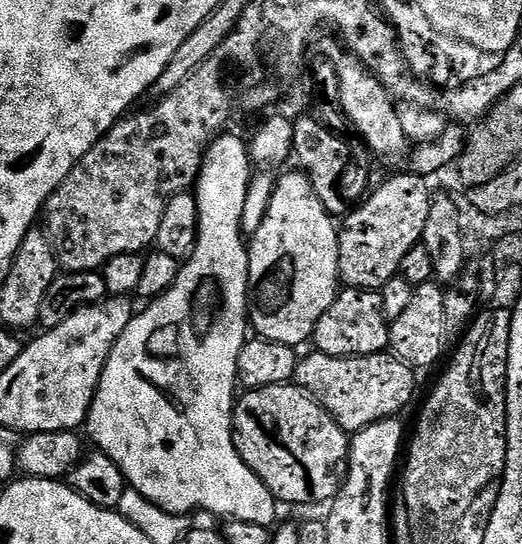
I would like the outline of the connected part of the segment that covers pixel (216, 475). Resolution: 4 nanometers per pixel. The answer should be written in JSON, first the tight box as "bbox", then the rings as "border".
{"bbox":[85,134,255,522],"border":[[[224,134],[224,135],[222,135],[222,136],[219,136],[219,137],[217,137],[217,139],[216,139],[216,140],[214,140],[214,142],[212,142],[212,143],[211,143],[211,147],[210,147],[210,148],[208,148],[208,149],[207,149],[207,157],[206,157],[206,159],[204,159],[204,160],[203,160],[203,169],[202,169],[202,171],[201,171],[201,172],[200,172],[200,175],[199,175],[199,179],[198,179],[198,181],[197,181],[197,183],[196,183],[196,184],[195,184],[195,185],[194,185],[194,188],[193,188],[193,195],[194,195],[194,198],[195,198],[195,201],[196,201],[196,202],[197,202],[197,210],[198,210],[198,211],[199,211],[199,238],[198,238],[198,240],[197,240],[197,242],[196,242],[196,243],[195,243],[195,249],[194,249],[194,250],[193,250],[193,254],[192,254],[192,255],[191,255],[191,256],[190,256],[190,258],[189,258],[189,259],[187,259],[187,261],[186,261],[186,262],[185,262],[185,263],[184,263],[184,264],[183,264],[183,265],[182,265],[182,267],[180,267],[180,270],[179,270],[179,273],[178,273],[178,274],[177,274],[177,282],[175,282],[175,283],[174,283],[174,284],[173,284],[173,286],[172,286],[172,287],[171,287],[171,288],[170,288],[170,290],[169,290],[169,291],[167,291],[167,292],[166,292],[166,294],[164,294],[164,296],[158,296],[158,298],[156,298],[156,300],[153,300],[153,301],[150,301],[150,303],[148,303],[148,304],[147,304],[147,305],[146,305],[146,307],[147,307],[147,309],[145,309],[145,310],[144,310],[144,312],[143,312],[143,309],[142,309],[142,310],[139,310],[139,311],[136,311],[136,313],[135,313],[135,317],[134,317],[134,318],[132,318],[132,319],[131,319],[131,321],[130,321],[130,322],[129,322],[129,326],[125,326],[125,334],[121,334],[121,338],[117,338],[117,346],[113,346],[113,350],[112,350],[112,351],[111,351],[111,353],[110,353],[110,354],[109,354],[109,358],[108,358],[108,359],[107,359],[107,365],[106,365],[106,366],[105,366],[105,370],[104,370],[104,371],[103,371],[103,373],[102,373],[102,374],[101,374],[101,378],[100,378],[100,379],[99,379],[99,385],[98,385],[98,386],[96,386],[96,388],[95,388],[95,400],[94,400],[94,402],[92,402],[92,403],[91,403],[91,409],[90,409],[90,410],[89,410],[89,414],[88,414],[88,415],[87,415],[87,422],[86,422],[86,425],[85,425],[85,432],[86,432],[86,435],[87,435],[87,436],[88,436],[88,437],[89,437],[89,440],[90,440],[90,436],[89,436],[89,435],[91,435],[91,440],[92,440],[92,442],[93,442],[93,443],[95,443],[95,445],[94,445],[94,447],[95,447],[95,448],[96,448],[96,449],[98,449],[98,451],[100,451],[100,452],[103,452],[103,453],[105,453],[105,454],[106,454],[106,455],[107,455],[107,456],[108,456],[108,457],[109,457],[109,458],[113,458],[113,462],[117,462],[117,466],[118,466],[118,467],[119,467],[119,469],[120,469],[120,470],[121,470],[121,474],[125,474],[125,478],[126,478],[126,479],[127,479],[127,482],[128,482],[128,485],[130,485],[130,487],[131,487],[131,488],[132,488],[132,489],[135,489],[135,490],[136,490],[136,491],[138,491],[138,492],[140,492],[140,494],[141,494],[141,495],[143,495],[143,496],[144,496],[144,497],[145,497],[145,498],[146,498],[146,499],[147,499],[147,500],[148,500],[148,501],[149,501],[149,502],[151,502],[151,503],[153,503],[153,504],[156,504],[156,506],[157,506],[157,507],[160,507],[160,508],[161,508],[161,510],[163,510],[163,511],[167,511],[167,512],[174,512],[174,513],[180,513],[180,514],[195,514],[195,511],[197,511],[197,510],[198,510],[198,508],[204,508],[204,510],[205,510],[205,511],[207,511],[207,512],[212,512],[212,514],[213,514],[213,515],[215,515],[215,516],[223,516],[223,517],[222,517],[222,518],[230,518],[230,519],[232,519],[232,520],[240,520],[240,521],[241,521],[241,522],[249,522],[249,521],[250,521],[250,520],[252,520],[252,519],[253,519],[253,516],[252,516],[252,513],[251,513],[251,512],[246,512],[246,510],[245,510],[245,509],[243,509],[243,508],[242,508],[242,506],[241,506],[241,505],[239,505],[239,504],[247,504],[247,503],[249,503],[249,502],[250,502],[250,500],[251,500],[251,492],[250,492],[250,490],[249,490],[249,489],[247,489],[247,484],[246,484],[246,480],[248,480],[248,481],[249,481],[249,482],[251,482],[251,481],[254,481],[254,480],[255,480],[255,475],[254,475],[254,474],[253,474],[253,470],[252,470],[252,469],[251,469],[251,467],[249,467],[249,465],[247,465],[247,463],[245,463],[245,461],[243,461],[243,459],[242,459],[242,458],[241,458],[241,454],[240,454],[240,453],[239,453],[239,451],[238,451],[238,450],[237,450],[237,449],[235,449],[235,401],[236,401],[236,399],[237,399],[237,391],[236,391],[236,392],[235,392],[235,388],[236,388],[236,389],[237,389],[237,385],[238,385],[238,384],[239,384],[239,355],[240,355],[240,354],[241,354],[241,350],[242,350],[242,349],[243,349],[243,346],[244,346],[244,344],[246,344],[246,343],[247,343],[247,341],[248,341],[248,339],[249,339],[249,297],[250,297],[250,295],[251,295],[251,279],[250,279],[250,278],[249,278],[249,244],[248,244],[248,241],[247,241],[247,240],[246,240],[246,239],[245,239],[245,233],[244,233],[244,231],[243,231],[243,215],[244,215],[244,214],[245,214],[245,206],[246,206],[246,205],[247,205],[247,195],[248,195],[248,194],[249,194],[249,193],[250,193],[250,192],[251,192],[251,191],[252,191],[252,190],[253,190],[253,184],[251,184],[251,172],[252,172],[252,173],[253,173],[253,165],[252,165],[252,163],[251,163],[251,149],[250,149],[250,147],[249,147],[249,144],[248,144],[248,141],[247,141],[247,140],[246,140],[246,139],[244,139],[244,140],[242,140],[242,138],[241,138],[241,137],[239,137],[239,136],[230,136],[230,134]]]}

